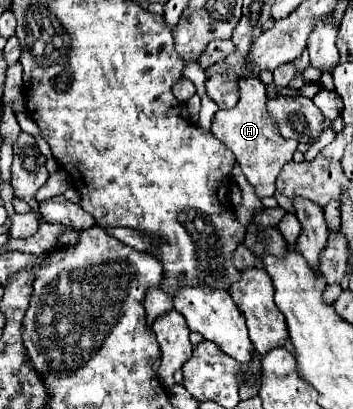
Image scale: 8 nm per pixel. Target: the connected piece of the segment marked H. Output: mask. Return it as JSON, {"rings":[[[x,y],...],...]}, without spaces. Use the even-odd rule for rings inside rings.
{"rings":[[[240,79],[238,105],[228,111],[218,111],[212,121],[214,137],[220,139],[236,155],[236,161],[248,183],[256,189],[258,199],[272,197],[276,193],[276,177],[282,167],[292,161],[292,155],[298,145],[296,141],[280,137],[278,129],[274,129],[274,123],[266,113],[266,97],[266,87],[258,79]]]}

